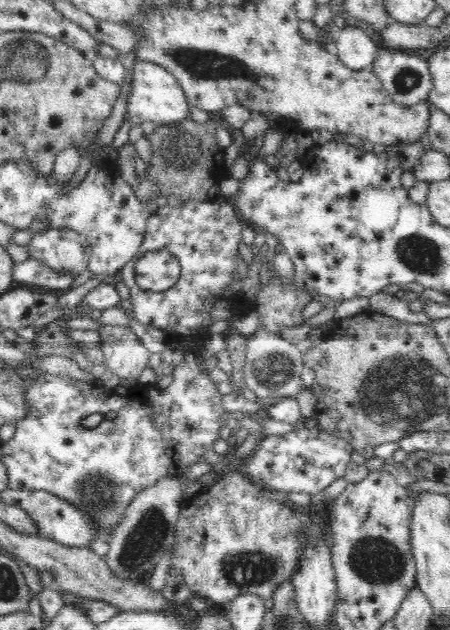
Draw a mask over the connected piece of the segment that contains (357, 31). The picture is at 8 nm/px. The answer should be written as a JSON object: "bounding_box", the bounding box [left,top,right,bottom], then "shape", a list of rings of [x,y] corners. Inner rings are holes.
{"bounding_box":[333,23,379,70],"shape":[[[352,23],[337,33],[333,51],[340,61],[352,70],[369,69],[378,55],[379,47],[372,37]]]}

